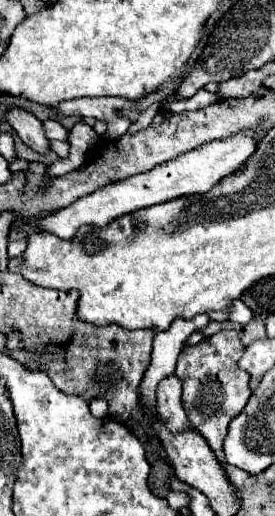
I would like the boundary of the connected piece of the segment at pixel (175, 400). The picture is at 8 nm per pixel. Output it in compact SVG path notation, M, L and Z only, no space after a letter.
M174 374L164 378L162 384L158 386L158 396L156 396L158 418L164 422L164 426L172 434L180 434L184 430L194 430L186 418L180 396L182 396L182 382L176 380Z

